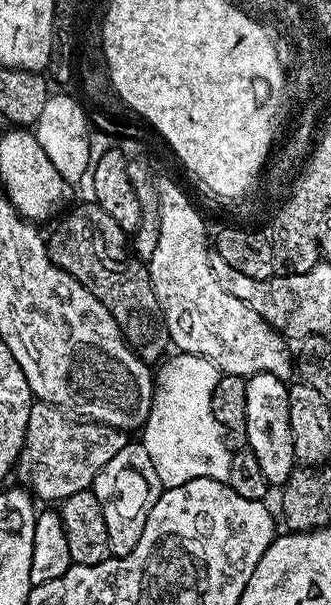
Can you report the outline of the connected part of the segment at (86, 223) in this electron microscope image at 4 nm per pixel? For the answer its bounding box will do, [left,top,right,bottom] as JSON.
[46,200,169,363]

